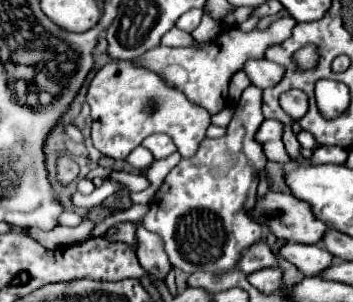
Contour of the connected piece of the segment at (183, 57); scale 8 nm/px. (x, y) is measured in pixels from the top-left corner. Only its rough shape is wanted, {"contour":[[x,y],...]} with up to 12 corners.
{"contour":[[296,21],[266,31],[228,27],[202,47],[160,45],[136,57],[188,101],[216,115],[248,59],[284,41]]}

